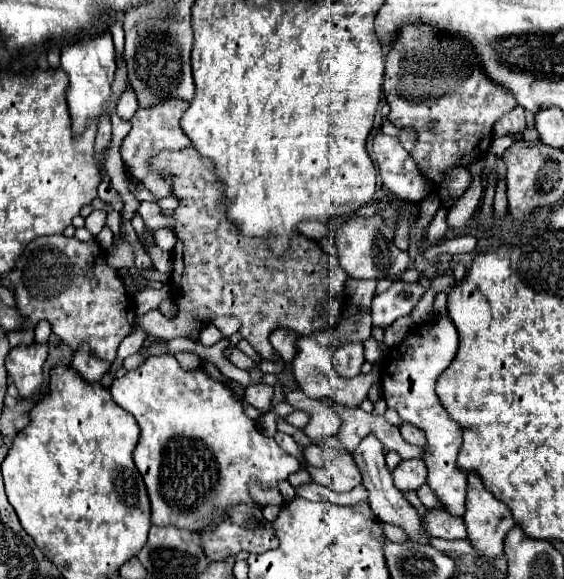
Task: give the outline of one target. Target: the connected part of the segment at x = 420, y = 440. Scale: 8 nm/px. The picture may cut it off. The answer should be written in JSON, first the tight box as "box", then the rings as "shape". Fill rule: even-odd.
{"box":[401,424,427,446],"shape":[[[401,424],[401,436],[405,438],[405,442],[415,444],[415,446],[427,446],[427,438],[423,434],[423,430],[411,426],[411,424]]]}

